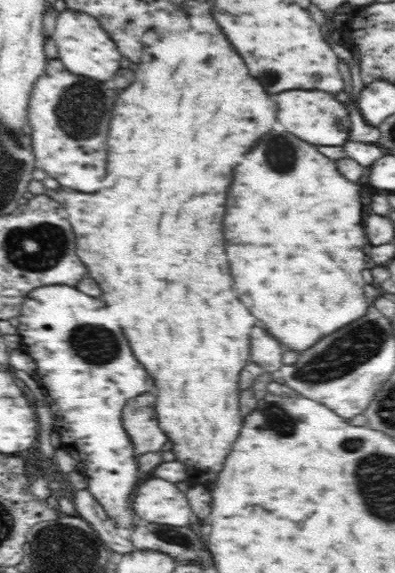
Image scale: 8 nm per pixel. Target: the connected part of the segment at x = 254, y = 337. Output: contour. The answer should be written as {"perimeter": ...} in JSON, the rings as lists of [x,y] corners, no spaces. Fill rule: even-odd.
{"perimeter":[[[255,327],[251,331],[251,349],[249,363],[257,364],[263,372],[277,375],[283,362],[281,362],[281,345],[273,341],[261,327]]]}

